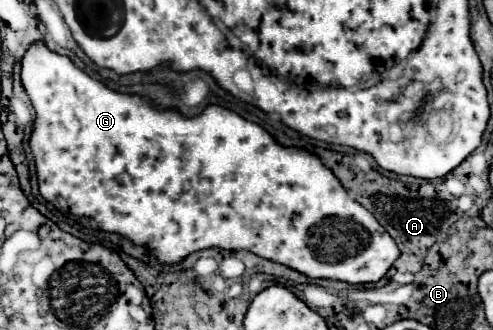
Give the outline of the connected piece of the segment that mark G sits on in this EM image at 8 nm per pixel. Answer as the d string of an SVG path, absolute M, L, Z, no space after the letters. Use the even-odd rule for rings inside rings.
M30 46L26 50L22 58L22 84L36 110L36 124L34 124L34 132L30 138L30 148L36 160L36 176L38 176L40 194L60 212L68 214L70 210L70 216L80 220L88 228L118 232L130 238L134 244L148 246L160 262L176 264L178 260L186 258L188 254L196 250L218 246L226 250L254 252L262 258L294 268L310 278L332 278L332 280L342 280L348 284L366 284L366 282L378 282L382 276L386 276L386 272L392 268L392 264L400 256L400 250L396 242L392 240L392 236L378 224L378 220L364 206L360 206L356 200L350 198L350 194L340 186L340 182L336 182L336 176L320 162L320 158L316 158L314 154L306 150L280 146L264 128L250 124L248 120L240 118L236 112L230 112L220 106L208 106L200 116L184 118L176 110L162 112L162 110L150 108L150 104L146 104L140 96L126 96L126 94L118 94L106 88L102 82L90 78L80 68L76 68L68 56L52 54L46 46Z

